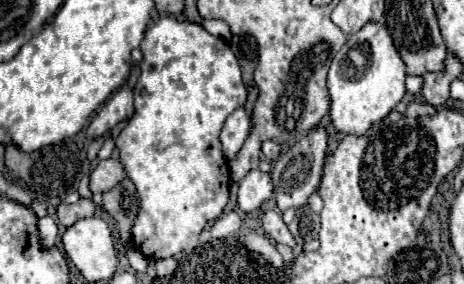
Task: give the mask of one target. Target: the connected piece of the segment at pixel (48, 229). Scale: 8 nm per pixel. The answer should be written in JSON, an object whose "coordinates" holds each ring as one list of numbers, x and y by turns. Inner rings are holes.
{"coordinates":[[42,217,38,219,38,231,40,231,40,239,44,247,52,247,56,243,58,237,58,225,52,217]]}

